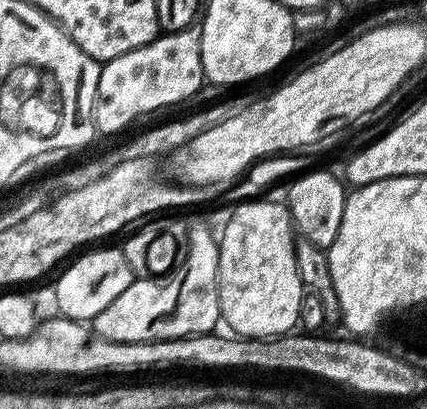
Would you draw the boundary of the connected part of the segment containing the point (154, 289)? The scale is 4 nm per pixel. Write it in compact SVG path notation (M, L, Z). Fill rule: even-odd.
M195 226L191 230L191 243L187 246L187 259L166 276L139 276L131 281L129 288L94 318L95 333L105 340L113 340L121 344L134 342L160 342L170 338L188 338L194 334L210 334L220 325L219 313L219 243L216 235L211 235L203 226Z

